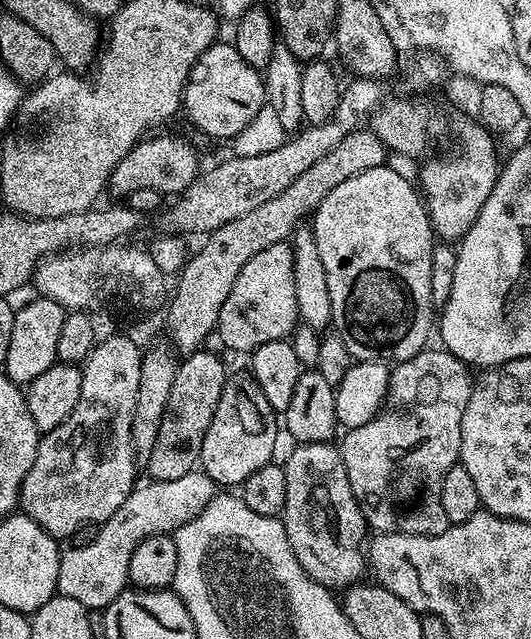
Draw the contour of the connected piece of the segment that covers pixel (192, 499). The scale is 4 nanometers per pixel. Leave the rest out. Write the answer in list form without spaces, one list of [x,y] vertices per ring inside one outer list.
[[[198,468],[189,470],[187,474],[176,480],[164,480],[163,482],[150,480],[147,483],[147,486],[139,485],[131,490],[124,504],[120,504],[118,511],[107,522],[101,523],[99,530],[102,531],[99,532],[98,538],[84,543],[83,546],[74,546],[67,554],[65,551],[59,557],[57,593],[68,596],[72,600],[80,600],[80,604],[84,604],[91,612],[109,607],[110,603],[117,600],[118,595],[127,589],[132,552],[136,552],[138,543],[145,542],[147,538],[152,538],[156,534],[179,530],[185,522],[191,522],[192,519],[197,518],[198,513],[216,496],[216,483]]]

